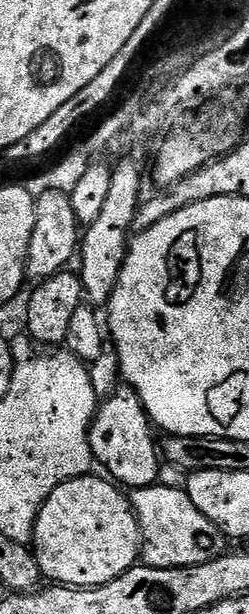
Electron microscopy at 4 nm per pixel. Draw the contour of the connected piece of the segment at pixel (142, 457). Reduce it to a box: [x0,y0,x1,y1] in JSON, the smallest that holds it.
[88,386,162,489]

